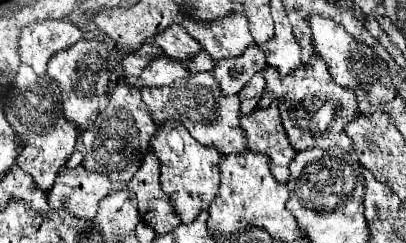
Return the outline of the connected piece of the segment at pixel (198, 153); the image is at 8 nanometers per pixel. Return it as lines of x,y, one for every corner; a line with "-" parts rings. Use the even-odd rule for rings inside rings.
168,119
158,127
158,133
152,137
152,151
160,161
160,183
162,189
168,193
172,207
176,209
176,215
180,217
182,223
192,223
202,211
210,207
214,197
218,195
220,187
220,153
214,147
206,147
198,143
188,129
176,121

